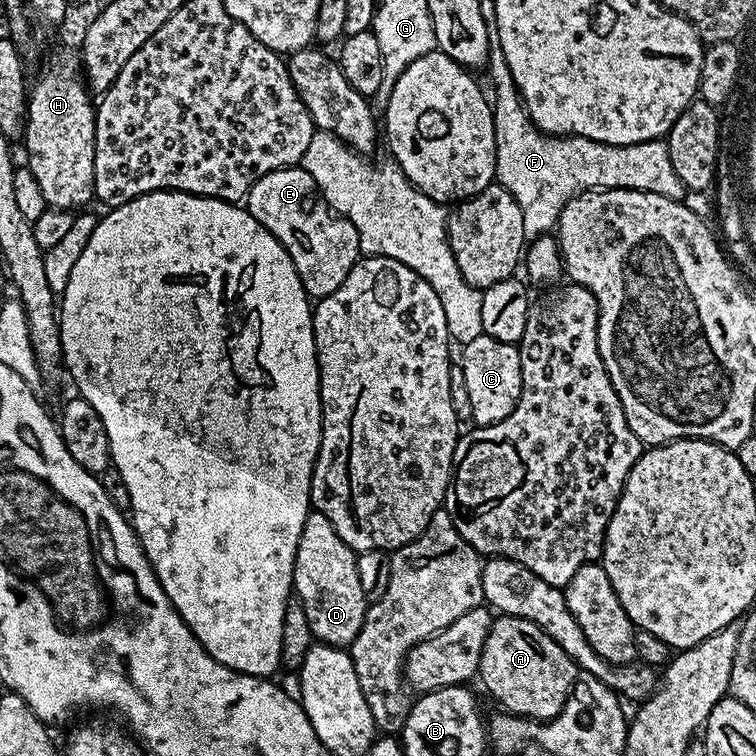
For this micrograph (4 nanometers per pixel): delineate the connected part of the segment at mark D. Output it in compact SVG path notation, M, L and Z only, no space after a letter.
M309 511L306 522L302 526L302 538L298 538L298 550L294 558L292 571L292 592L300 600L302 609L306 612L306 619L312 631L313 641L329 644L331 648L347 649L358 638L358 630L362 630L362 622L368 613L370 601L366 594L362 594L362 585L358 578L357 553L334 530L330 518L326 514Z

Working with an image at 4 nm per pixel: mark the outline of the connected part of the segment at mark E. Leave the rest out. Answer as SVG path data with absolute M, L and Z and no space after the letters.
M302 166L279 168L258 178L258 182L254 182L248 191L246 207L258 223L278 238L286 254L290 254L309 297L334 294L334 290L342 286L346 274L350 274L357 260L361 259L358 230L329 208L316 189L314 178L310 178Z

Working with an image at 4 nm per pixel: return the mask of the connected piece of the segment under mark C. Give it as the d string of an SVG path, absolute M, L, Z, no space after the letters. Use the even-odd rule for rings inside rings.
M482 335L474 342L463 345L462 365L466 378L466 389L470 398L470 419L472 424L483 426L502 422L516 408L522 390L522 362L520 349L515 344L498 342L494 338Z

